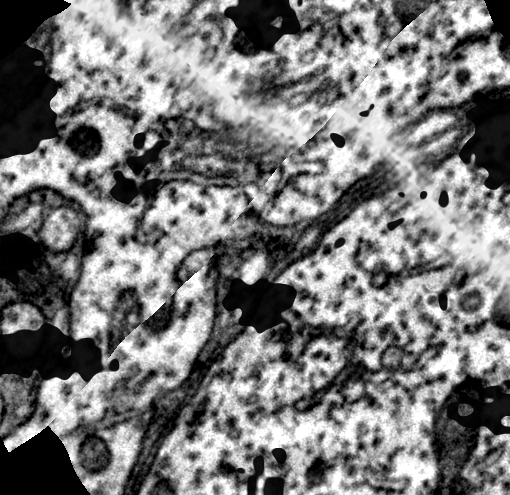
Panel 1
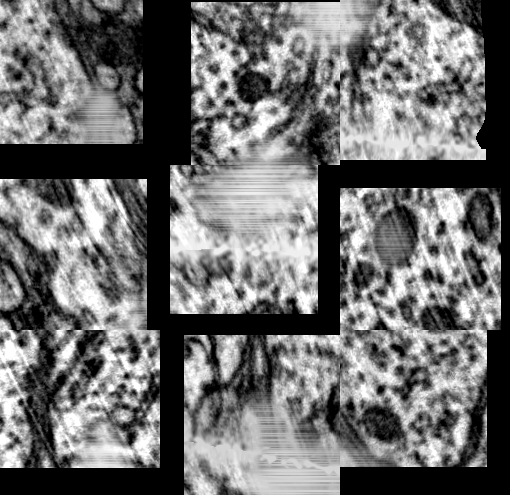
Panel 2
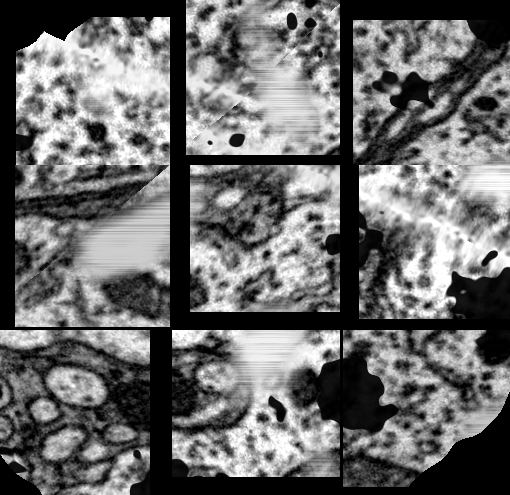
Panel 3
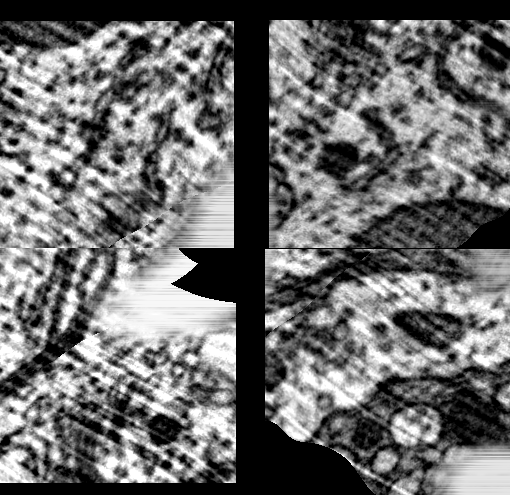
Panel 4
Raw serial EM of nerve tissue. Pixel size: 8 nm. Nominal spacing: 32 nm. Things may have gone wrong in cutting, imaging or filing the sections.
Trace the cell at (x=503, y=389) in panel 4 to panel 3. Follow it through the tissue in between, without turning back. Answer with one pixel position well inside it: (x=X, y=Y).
(x=216, y=377)

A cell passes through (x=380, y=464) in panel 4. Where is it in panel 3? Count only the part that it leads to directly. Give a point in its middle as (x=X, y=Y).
(x=41, y=410)

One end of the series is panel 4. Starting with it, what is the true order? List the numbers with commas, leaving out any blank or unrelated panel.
4, 2, 1, 3

